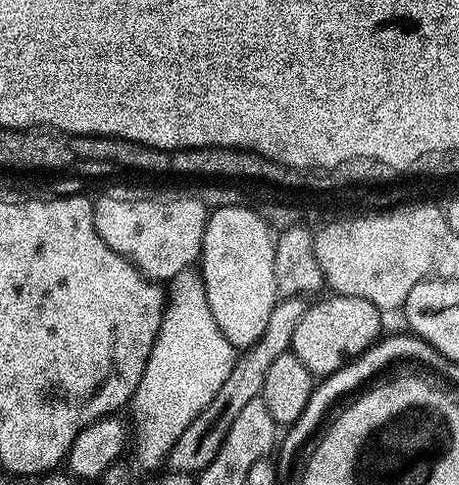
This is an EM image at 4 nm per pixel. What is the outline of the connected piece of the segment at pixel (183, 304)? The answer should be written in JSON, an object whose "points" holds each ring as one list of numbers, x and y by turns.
{"points":[[195,268,184,269,167,286,164,318,137,389,140,393,196,393,196,405,206,405,214,395,218,395,218,387,226,383,226,375,230,375,230,367,234,367,237,356,236,346,228,342,218,323,214,323,214,311,210,311,210,303,206,299,203,277]]}

